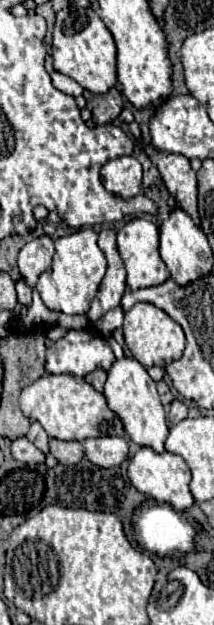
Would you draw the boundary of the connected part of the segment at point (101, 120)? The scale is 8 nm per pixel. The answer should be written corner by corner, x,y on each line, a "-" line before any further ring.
110,88
106,94
92,94
92,92
84,92
84,98
88,102
88,108
92,112
92,120
96,124
108,124
114,118
118,118
118,114
124,108
124,98
116,88

